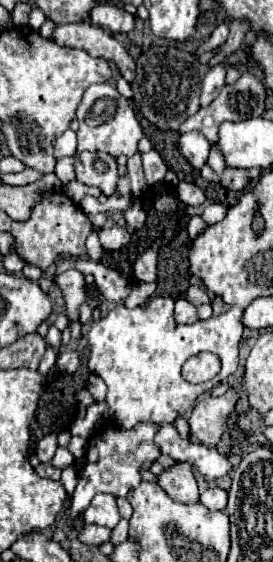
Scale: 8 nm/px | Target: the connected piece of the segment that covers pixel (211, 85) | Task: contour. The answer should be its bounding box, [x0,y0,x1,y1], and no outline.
[201,64,225,108]

